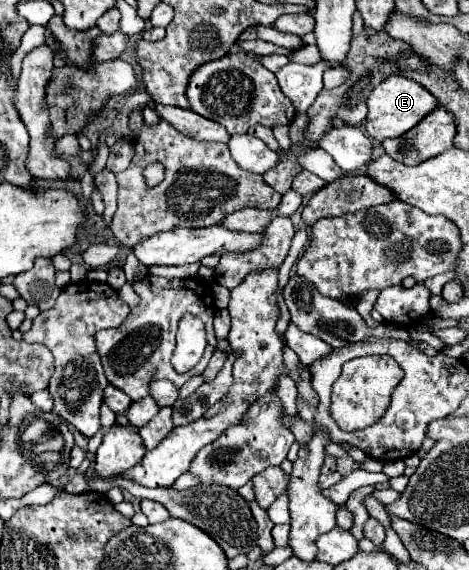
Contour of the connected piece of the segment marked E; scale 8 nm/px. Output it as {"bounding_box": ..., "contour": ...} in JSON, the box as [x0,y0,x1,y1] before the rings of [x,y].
{"bounding_box":[366,75,438,143],"contour":[[[392,75],[392,77],[384,79],[382,83],[378,83],[370,91],[370,97],[366,99],[366,105],[368,105],[366,133],[372,139],[382,143],[384,139],[400,137],[402,133],[416,127],[418,121],[422,121],[426,115],[430,115],[438,107],[438,101],[420,83],[416,83],[412,79],[406,79],[406,77],[400,77],[400,75]]]}

